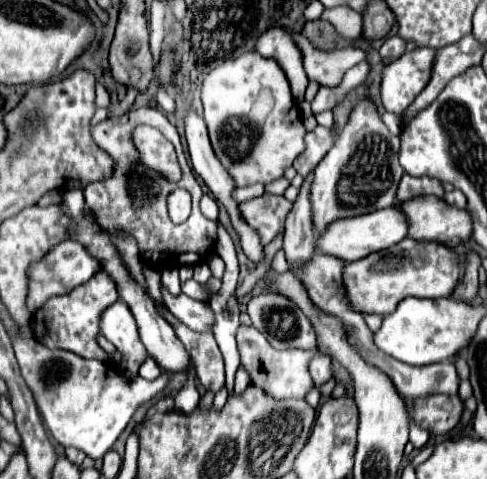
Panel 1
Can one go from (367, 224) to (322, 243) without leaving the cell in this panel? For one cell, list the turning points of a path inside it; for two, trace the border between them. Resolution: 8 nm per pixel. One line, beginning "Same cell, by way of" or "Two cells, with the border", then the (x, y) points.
Same cell, by way of (344, 241)

